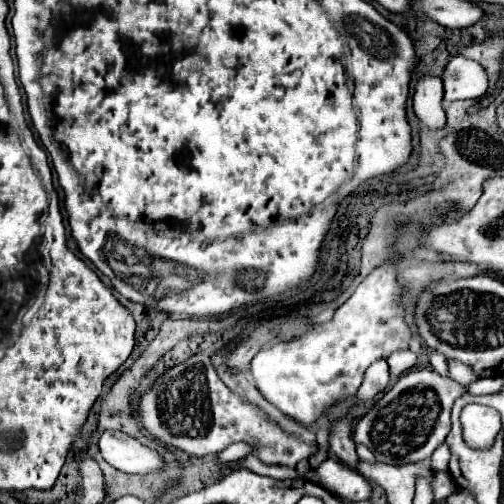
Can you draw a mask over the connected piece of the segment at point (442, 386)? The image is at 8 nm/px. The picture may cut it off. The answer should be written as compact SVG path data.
M411 370L403 374L365 416L359 418L353 430L353 440L355 444L373 446L373 454L385 454L387 464L423 462L445 442L451 428L451 406L463 394L465 388L461 384L435 370Z

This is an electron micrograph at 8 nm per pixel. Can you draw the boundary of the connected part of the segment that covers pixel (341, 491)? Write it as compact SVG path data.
M327 458L319 468L313 470L315 480L323 484L327 490L331 490L335 496L347 498L347 500L369 500L371 490L367 480L357 474L355 470L349 470L347 466L339 464L337 460Z

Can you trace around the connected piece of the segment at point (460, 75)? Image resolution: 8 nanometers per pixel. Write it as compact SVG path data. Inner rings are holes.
M455 56L445 68L443 86L447 102L481 98L489 88L489 78L479 62L465 56Z

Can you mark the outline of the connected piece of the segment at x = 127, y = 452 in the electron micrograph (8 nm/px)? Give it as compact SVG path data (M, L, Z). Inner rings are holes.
M119 430L103 432L99 450L111 466L127 474L153 474L165 466L165 460L155 450Z

